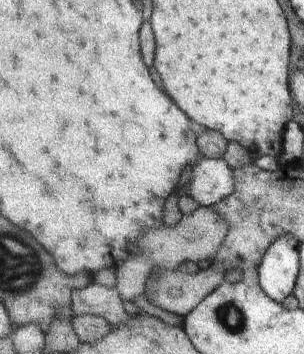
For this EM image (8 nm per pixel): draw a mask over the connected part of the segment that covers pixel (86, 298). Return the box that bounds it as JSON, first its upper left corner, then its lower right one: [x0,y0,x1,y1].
[72,283,130,329]

